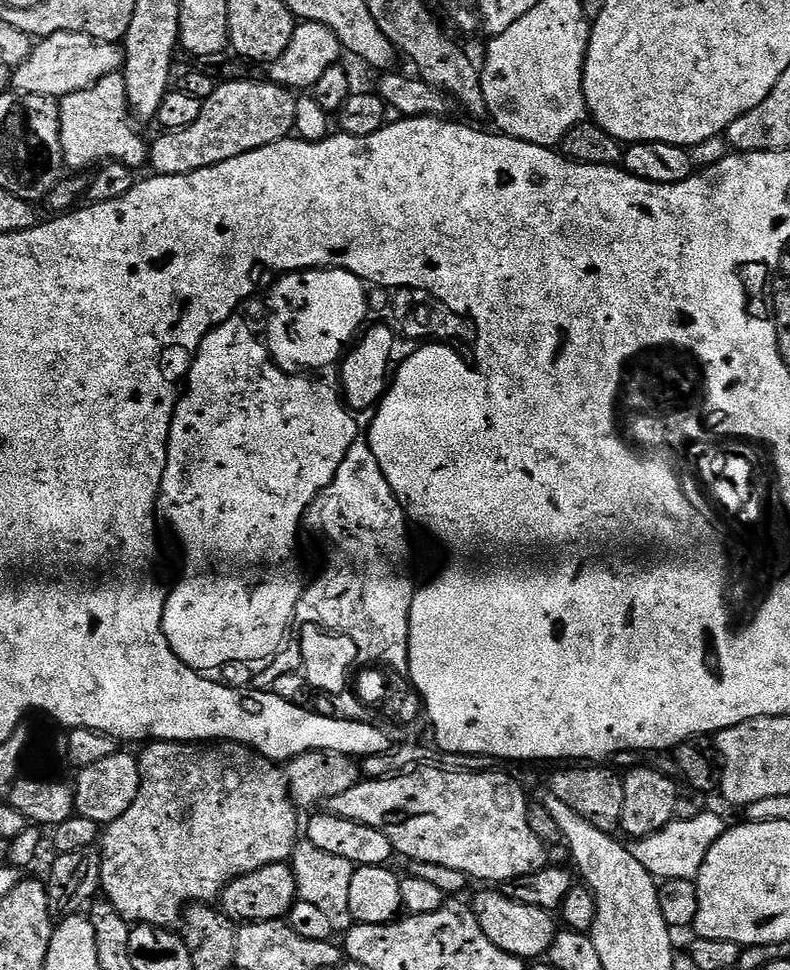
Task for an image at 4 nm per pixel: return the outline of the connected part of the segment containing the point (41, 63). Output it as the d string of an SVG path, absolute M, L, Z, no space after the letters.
M63 32L39 41L31 54L12 74L12 88L18 92L55 96L72 94L96 84L111 72L121 71L124 54L120 44L90 38L81 32Z

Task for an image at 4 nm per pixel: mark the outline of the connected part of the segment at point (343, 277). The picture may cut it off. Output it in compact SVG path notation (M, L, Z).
M331 267L289 271L276 282L270 294L266 343L279 366L303 370L307 364L327 364L345 355L348 342L367 319L362 281L348 269Z

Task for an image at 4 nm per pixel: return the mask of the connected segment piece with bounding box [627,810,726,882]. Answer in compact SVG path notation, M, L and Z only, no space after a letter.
M711 810L702 811L696 818L689 821L679 819L672 820L662 830L658 830L649 836L638 836L627 841L630 854L646 866L650 875L655 876L657 881L673 880L695 880L696 875L702 870L702 862L706 862L706 854L714 842L726 830L726 823L716 812Z

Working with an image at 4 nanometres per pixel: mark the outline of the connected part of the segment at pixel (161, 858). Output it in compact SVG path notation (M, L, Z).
M158 740L147 745L144 753L139 753L140 789L134 806L122 814L115 822L103 829L102 839L98 844L100 853L100 887L103 899L106 899L122 914L122 918L136 924L159 924L172 926L181 919L182 913L193 902L212 902L223 893L223 890L235 876L245 876L248 872L258 870L267 864L278 864L287 861L298 841L296 835L297 805L292 802L288 792L288 778L281 765L274 760L267 760L260 753L248 748L245 744L231 742L185 742L183 740Z

